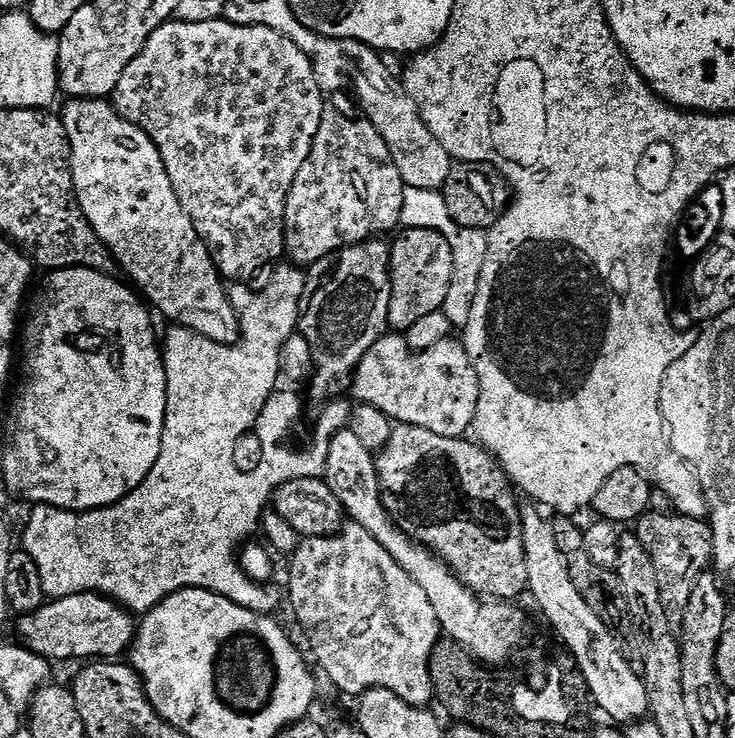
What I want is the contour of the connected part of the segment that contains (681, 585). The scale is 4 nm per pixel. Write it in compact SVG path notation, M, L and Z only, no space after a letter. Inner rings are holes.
M645 512L635 521L634 531L642 546L646 546L650 562L654 562L658 586L668 584L668 592L662 594L662 606L666 612L684 612L685 600L676 600L676 596L687 597L694 581L705 573L704 567L712 564L712 525L707 519L695 520L668 512Z

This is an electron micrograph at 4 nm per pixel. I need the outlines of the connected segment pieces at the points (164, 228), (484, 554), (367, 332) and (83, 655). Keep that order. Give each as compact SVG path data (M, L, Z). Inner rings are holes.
M72 98L66 103L68 104L60 117L67 132L73 192L91 228L98 234L99 240L111 250L121 271L124 270L130 276L129 281L137 289L143 289L140 289L140 292L147 303L154 304L172 320L171 323L188 328L219 344L237 343L240 323L228 298L227 287L208 248L200 239L189 216L182 210L153 140L136 124L122 119L107 99Z
M396 424L390 438L375 457L377 474L380 476L380 487L383 491L384 509L388 511L392 522L397 524L409 538L415 540L418 544L431 548L455 572L456 576L470 591L484 598L512 602L517 599L515 596L520 591L524 592L528 587L526 550L523 546L523 530L521 528L521 505L516 504L515 498L512 497L513 489L510 487L509 476L500 467L500 462L494 459L484 448L481 448L479 443L469 440L468 438L446 438L442 434L430 434L430 430L422 430L418 426Z
M380 238L364 240L360 244L349 244L325 260L311 265L306 276L306 303L300 313L299 335L306 338L310 353L310 364L314 371L310 376L312 392L321 402L339 397L349 387L356 367L374 342L385 335L388 328L388 311L392 293L392 254L389 245Z
M76 592L72 596L61 596L51 602L45 602L32 613L26 613L19 617L20 637L19 643L30 649L34 654L44 657L49 662L55 660L80 660L79 662L92 662L97 658L120 658L129 651L132 641L136 638L137 621L133 613L127 608L117 604L108 596L102 596L98 592Z

